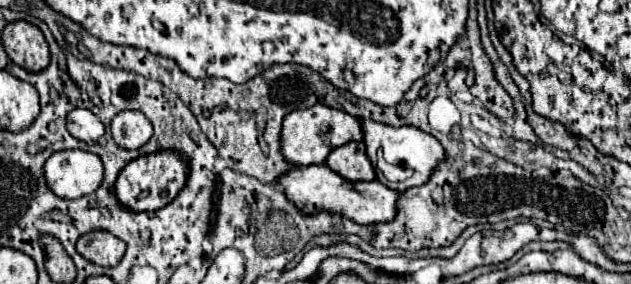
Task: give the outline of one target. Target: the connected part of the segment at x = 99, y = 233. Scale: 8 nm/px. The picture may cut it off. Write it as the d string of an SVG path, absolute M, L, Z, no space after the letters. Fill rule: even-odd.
M93 230L77 240L77 252L99 266L115 266L125 254L125 242L107 230Z

